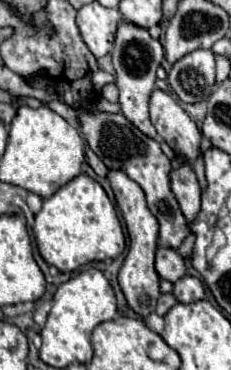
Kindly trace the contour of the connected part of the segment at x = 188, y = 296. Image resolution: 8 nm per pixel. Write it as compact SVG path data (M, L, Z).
M186 275L174 283L174 295L180 303L194 303L204 299L204 287L200 279Z

